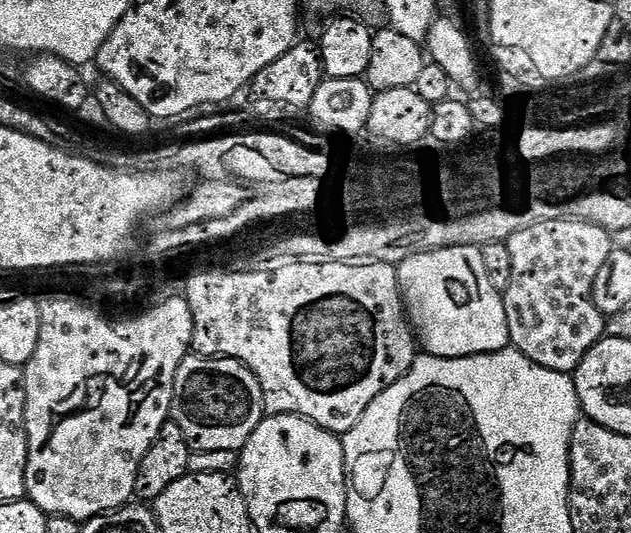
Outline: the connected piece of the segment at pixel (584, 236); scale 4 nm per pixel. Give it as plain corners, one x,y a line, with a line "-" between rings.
539,219
524,224
506,243
513,259
513,275
509,279
509,287
502,290
501,296
505,319
509,323
510,344
518,353
549,371
574,374
581,359
589,355
591,348
603,340
607,332
605,315
593,299
593,287
601,267
605,267
605,259
609,259
611,254
612,234
606,233
601,227
593,227
593,223

